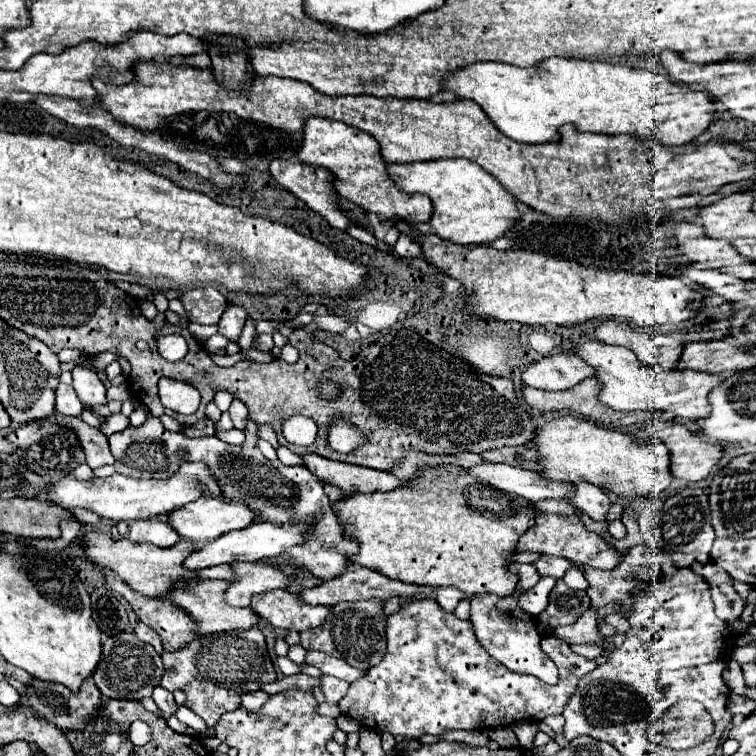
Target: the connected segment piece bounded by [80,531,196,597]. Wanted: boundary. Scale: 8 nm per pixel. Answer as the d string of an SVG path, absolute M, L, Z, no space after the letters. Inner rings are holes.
M88 531L82 539L80 539L80 547L84 549L86 557L100 569L110 569L114 571L126 585L130 585L136 593L142 593L146 597L162 597L166 595L166 591L182 581L182 579L192 579L196 581L196 575L192 571L186 571L182 567L182 561L190 555L190 551L194 551L194 543L192 541L178 541L174 547L162 549L156 547L152 543L132 543L130 539L112 539L106 533L98 533L98 531Z

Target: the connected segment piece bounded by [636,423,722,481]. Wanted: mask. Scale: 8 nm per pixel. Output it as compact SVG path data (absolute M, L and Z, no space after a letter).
M654 423L654 425L648 425L646 429L640 431L640 435L636 437L636 443L648 443L652 439L660 439L666 443L666 447L670 447L670 473L678 479L686 479L686 481L700 481L700 479L706 479L712 471L712 467L716 465L716 461L722 457L722 447L716 445L716 443L708 443L708 441L702 441L700 437L696 437L694 433L690 433L684 425L680 423Z

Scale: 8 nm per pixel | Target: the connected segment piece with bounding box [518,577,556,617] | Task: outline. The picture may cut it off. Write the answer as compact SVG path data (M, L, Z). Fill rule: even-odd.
M541 577L534 589L522 594L518 605L530 615L537 617L538 613L548 605L549 595L556 581L552 577Z

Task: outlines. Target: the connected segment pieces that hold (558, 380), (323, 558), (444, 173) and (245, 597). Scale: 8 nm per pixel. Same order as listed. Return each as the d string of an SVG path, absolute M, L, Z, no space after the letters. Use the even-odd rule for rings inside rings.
M550 355L528 365L522 371L522 381L528 387L542 391L558 391L574 387L578 381L592 377L594 371L574 355Z
M148 417L148 421L142 427L130 425L124 431L110 435L108 443L116 459L116 473L124 473L136 479L170 479L170 475L174 475L174 471L178 471L178 467L188 461L202 461L210 465L210 471L214 471L214 479L218 479L218 487L222 487L220 499L242 499L242 503L258 507L258 511L262 511L262 519L258 521L264 523L310 523L310 529L304 535L304 543L292 547L290 551L284 551L282 555L276 555L270 561L294 565L296 569L304 569L324 581L342 575L344 567L348 565L344 555L352 555L358 549L358 543L354 539L344 537L344 529L338 523L330 499L324 493L324 483L302 465L288 467L278 459L266 459L256 447L256 425L258 423L254 423L254 419L246 417L246 441L242 445L228 445L220 441L216 435L190 439L184 433L170 433L162 427L160 419Z
M436 159L436 161L412 161L412 163L392 163L388 165L388 175L390 179L394 179L396 187L408 195L428 195L432 201L432 217L430 217L430 225L436 231L438 237L458 243L458 245L474 245L474 243L484 243L484 241L492 241L496 237L502 237L512 225L514 221L520 217L518 209L516 209L516 201L514 197L482 167L478 167L476 163L468 161L468 159Z
M262 561L232 563L232 571L234 579L228 591L224 591L224 599L230 607L248 607L252 595L272 589L286 589L296 581L296 575L288 575L280 567L266 565Z

